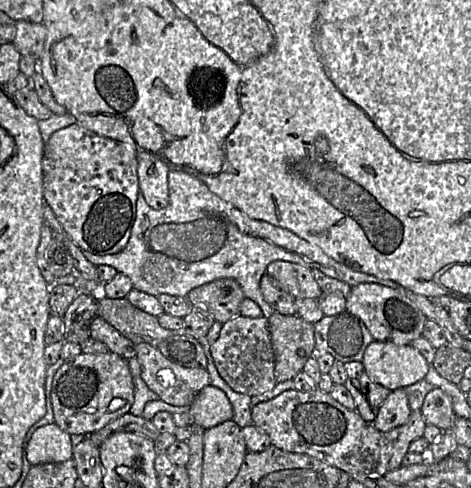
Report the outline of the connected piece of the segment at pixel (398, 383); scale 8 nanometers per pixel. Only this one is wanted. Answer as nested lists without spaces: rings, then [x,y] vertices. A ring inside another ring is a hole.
[[[373,341],[365,349],[362,361],[370,380],[390,391],[406,388],[424,379],[430,364],[411,345]]]

